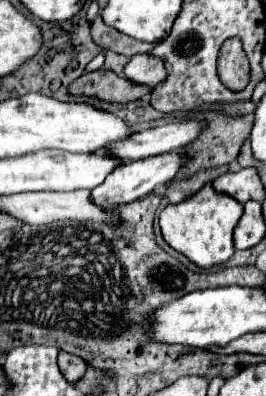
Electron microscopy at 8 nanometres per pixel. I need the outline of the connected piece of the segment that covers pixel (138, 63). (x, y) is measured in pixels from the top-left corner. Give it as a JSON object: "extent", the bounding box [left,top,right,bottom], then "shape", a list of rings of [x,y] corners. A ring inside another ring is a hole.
{"extent":[123,53,165,87],"shape":[[[137,53],[137,55],[129,57],[129,61],[123,69],[123,75],[127,79],[131,79],[133,83],[155,87],[165,79],[165,67],[163,67],[163,61],[155,55]]]}

